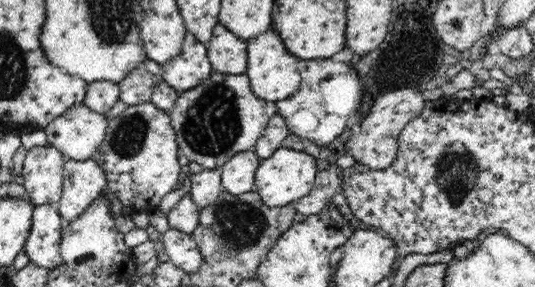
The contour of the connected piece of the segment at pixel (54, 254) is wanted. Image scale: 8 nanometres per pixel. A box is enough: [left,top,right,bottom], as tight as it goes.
[24,204,62,269]

